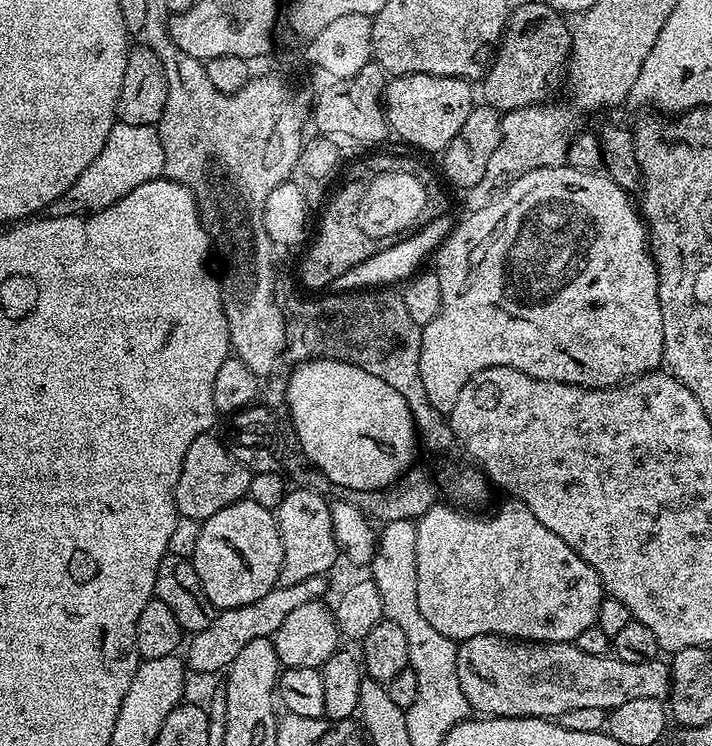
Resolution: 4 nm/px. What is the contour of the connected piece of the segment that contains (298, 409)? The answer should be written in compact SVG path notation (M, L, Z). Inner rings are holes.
M308 358L297 364L300 365L293 370L292 377L288 380L288 412L292 415L292 428L296 431L296 440L300 443L305 458L328 479L329 485L337 484L358 491L378 491L382 488L392 487L401 476L413 467L412 459L416 456L418 429L415 420L412 419L412 411L406 398L402 398L402 394L398 394L398 390L394 390L394 386L386 386L386 382L382 382L382 378L374 378L374 374L366 374L366 370L345 360Z

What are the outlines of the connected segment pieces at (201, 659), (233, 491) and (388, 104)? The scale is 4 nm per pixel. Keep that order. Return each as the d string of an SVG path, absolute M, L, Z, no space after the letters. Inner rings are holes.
M324 576L306 578L303 582L294 582L294 586L279 586L272 588L258 602L250 602L246 606L226 608L217 611L214 622L206 626L206 630L195 633L188 644L186 664L196 672L220 672L231 668L234 658L238 658L246 646L246 642L254 642L254 638L271 638L275 636L278 626L286 619L286 614L292 613L297 606L305 602L321 599L329 591L328 581Z
M205 434L190 442L186 458L176 487L176 511L180 516L199 522L209 520L218 510L226 510L234 502L249 495L253 473L238 458L234 458L232 449L223 439L215 440L215 435Z
M410 74L395 77L385 87L383 98L389 129L424 152L443 153L454 134L462 130L462 122L470 118L470 110L474 107L472 88L469 81L449 76Z

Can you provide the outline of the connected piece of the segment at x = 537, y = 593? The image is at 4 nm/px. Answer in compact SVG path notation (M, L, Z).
M508 498L505 501L505 504L498 505L496 512L490 513L489 516L467 516L466 513L459 512L459 510L464 511L459 507L451 508L448 504L437 502L430 510L426 510L426 514L422 514L420 519L415 521L416 553L418 554L418 610L422 610L426 622L430 622L430 626L434 626L438 634L457 642L474 638L475 635L498 635L513 637L520 641L575 642L578 634L582 634L582 630L590 630L590 626L596 623L600 602L605 599L606 593L598 574L581 556L574 554L574 550L570 550L570 546L566 546L566 542L562 542L558 534L546 530L546 526L542 526L542 522L534 518L530 506L526 506L521 500Z

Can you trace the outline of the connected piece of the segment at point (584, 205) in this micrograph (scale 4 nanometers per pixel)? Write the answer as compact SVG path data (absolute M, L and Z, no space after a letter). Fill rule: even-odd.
M561 166L559 168L543 168L542 170L530 170L530 174L522 174L522 178L518 178L509 188L504 189L492 199L486 206L482 206L482 210L474 210L465 215L465 220L453 227L452 233L447 236L434 253L434 271L438 278L438 290L440 291L440 309L438 314L430 321L429 324L423 325L420 337L422 338L422 350L420 351L420 377L422 378L422 386L426 386L426 398L430 398L430 402L434 402L434 406L439 412L450 414L454 410L454 402L458 402L458 394L462 394L462 386L466 386L466 382L472 380L474 374L478 374L487 368L513 368L522 374L526 374L531 380L549 380L550 382L558 382L559 384L573 384L579 388L614 388L618 384L624 383L626 380L633 380L635 376L641 376L644 372L654 372L661 367L664 359L664 335L662 334L662 306L658 302L658 274L656 273L656 261L652 259L650 251L650 241L646 231L645 221L642 219L641 213L632 206L632 198L629 193L616 185L607 174L601 174L599 171L593 170L583 172L577 168L569 168Z

